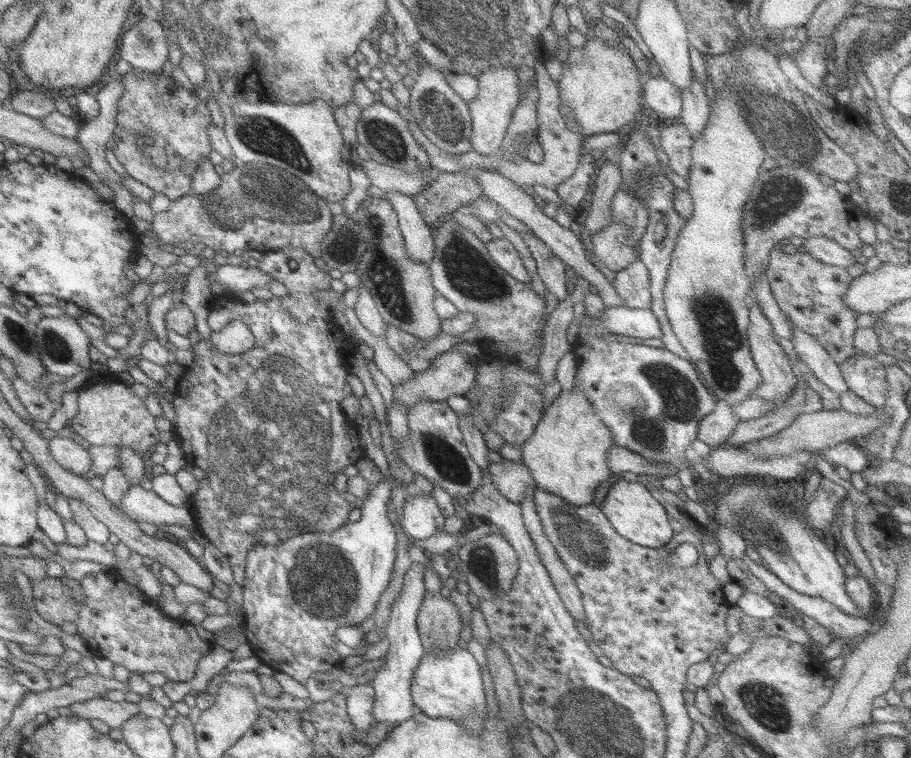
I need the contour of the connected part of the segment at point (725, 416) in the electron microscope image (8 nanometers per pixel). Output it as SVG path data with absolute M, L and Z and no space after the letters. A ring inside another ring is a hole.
M716 401L713 410L699 421L696 439L711 448L721 446L737 424L733 409L725 402Z

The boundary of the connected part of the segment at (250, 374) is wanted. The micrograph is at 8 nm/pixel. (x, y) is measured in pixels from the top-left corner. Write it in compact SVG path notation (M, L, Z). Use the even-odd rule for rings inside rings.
M285 248L273 249L264 253L256 255L257 269L265 274L271 274L271 279L281 283L287 294L281 297L269 298L269 300L256 300L253 303L245 303L241 300L237 300L229 296L227 293L219 295L217 298L212 298L209 302L209 313L207 324L211 331L217 332L217 330L223 329L231 320L239 321L251 332L253 336L254 346L247 350L245 353L239 355L229 355L217 352L215 347L211 345L210 340L203 339L197 344L191 346L191 365L184 367L183 376L177 381L178 385L173 395L173 411L175 418L171 422L171 428L173 428L173 434L176 442L185 452L185 460L189 458L193 462L193 466L200 468L201 470L207 470L205 476L207 478L201 478L196 482L197 490L193 492L187 501L192 510L192 516L194 516L194 524L196 524L196 531L198 535L205 537L209 545L219 552L227 559L227 564L233 574L234 582L242 585L244 577L244 564L247 553L257 544L264 544L266 541L269 543L279 543L281 540L291 538L292 536L304 535L313 532L331 532L341 528L348 523L347 513L352 509L352 506L345 501L339 493L337 493L332 482L333 477L337 473L341 473L342 469L349 464L355 464L359 456L363 454L364 449L359 445L359 435L357 429L352 420L346 418L345 414L341 412L340 402L344 398L347 398L352 394L349 385L347 384L347 376L349 363L348 353L355 351L354 346L350 343L349 339L336 327L333 323L333 316L328 312L326 306L321 306L317 300L315 300L315 293L319 291L330 290L330 276L328 273L318 270L313 265L312 256L306 254L301 250L294 254L297 263L295 268L289 268L289 260L292 257ZM206 432L227 432L225 440L217 440L213 442L211 434L209 434L209 444L203 444L202 440L206 439Z

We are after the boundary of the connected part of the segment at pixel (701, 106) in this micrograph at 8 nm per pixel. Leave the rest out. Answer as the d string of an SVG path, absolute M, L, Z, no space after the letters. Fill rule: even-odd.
M691 74L691 85L681 90L681 112L675 122L680 122L686 128L688 136L695 140L708 121L710 108L701 83L697 83Z

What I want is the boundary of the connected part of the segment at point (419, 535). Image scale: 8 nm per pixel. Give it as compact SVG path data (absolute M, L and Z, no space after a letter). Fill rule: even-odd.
M432 494L414 495L405 498L400 527L405 535L416 541L443 530L445 517L440 513Z

